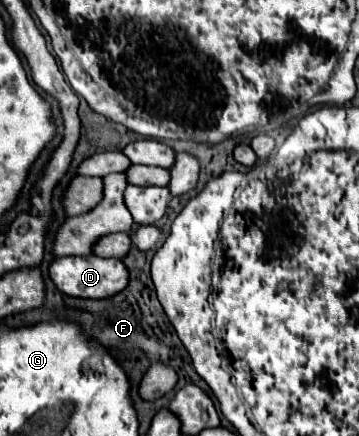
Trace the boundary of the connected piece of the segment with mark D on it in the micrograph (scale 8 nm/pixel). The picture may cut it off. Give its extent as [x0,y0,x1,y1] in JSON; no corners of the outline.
[49,254,129,298]

